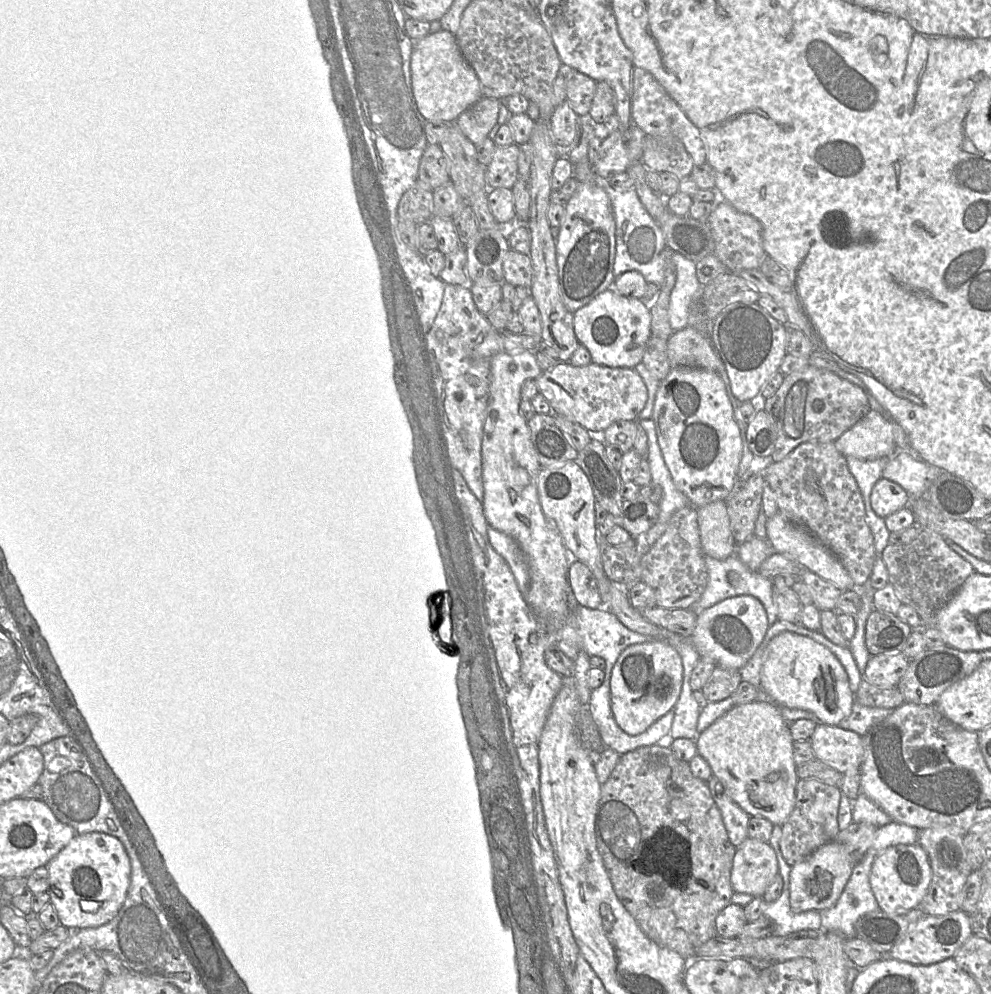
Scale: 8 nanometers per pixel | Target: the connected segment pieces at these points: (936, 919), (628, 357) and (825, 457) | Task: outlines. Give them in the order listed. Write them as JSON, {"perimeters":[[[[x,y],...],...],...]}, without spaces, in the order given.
{"perimeters":[[[[956,910],[943,916],[924,916],[918,920],[895,945],[889,956],[913,965],[931,965],[953,958],[957,950],[973,934],[969,914]]],[[[613,288],[596,296],[573,313],[574,332],[580,344],[590,352],[592,362],[620,368],[634,368],[642,362],[646,344],[651,338],[651,312],[637,298],[626,297]]],[[[804,442],[798,445],[789,455],[782,461],[772,463],[762,473],[764,480],[767,481],[777,496],[777,504],[779,512],[786,516],[792,523],[810,531],[826,548],[828,548],[843,564],[850,574],[856,586],[862,586],[869,582],[873,566],[876,560],[876,550],[874,545],[874,537],[872,531],[867,524],[867,516],[865,511],[865,503],[859,486],[850,472],[845,456],[843,456],[835,447],[833,442]]]]}

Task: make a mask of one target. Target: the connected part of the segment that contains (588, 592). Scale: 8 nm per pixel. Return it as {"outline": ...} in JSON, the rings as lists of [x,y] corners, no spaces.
{"outline":[[[574,560],[568,567],[568,584],[579,605],[590,609],[605,609],[595,577],[587,565]]]}

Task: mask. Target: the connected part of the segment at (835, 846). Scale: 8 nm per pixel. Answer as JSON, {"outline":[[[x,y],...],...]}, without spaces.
{"outline":[[[837,840],[821,846],[810,856],[791,866],[789,901],[792,910],[822,911],[833,907],[850,878],[853,866],[845,849]]]}

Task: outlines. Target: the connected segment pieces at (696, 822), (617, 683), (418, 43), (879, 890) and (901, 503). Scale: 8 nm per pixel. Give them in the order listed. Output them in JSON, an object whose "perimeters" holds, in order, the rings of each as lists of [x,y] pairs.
{"perimeters":[[[[658,744],[642,746],[622,754],[607,781],[601,784],[595,835],[598,851],[610,876],[614,891],[643,932],[658,945],[677,952],[685,959],[697,958],[695,956],[697,948],[718,935],[715,926],[716,918],[725,907],[732,903],[731,898],[735,892],[731,885],[731,871],[737,847],[728,837],[721,812],[711,795],[707,782],[695,777],[689,763],[680,760],[668,746]]],[[[651,641],[628,646],[621,652],[611,671],[610,701],[616,723],[629,735],[645,732],[673,710],[682,685],[682,658],[669,643]]],[[[444,29],[415,41],[411,54],[411,81],[416,104],[427,121],[455,122],[462,112],[482,98],[477,74],[463,56],[456,36]]],[[[899,844],[883,850],[874,860],[870,885],[880,910],[905,912],[920,906],[931,882],[932,870],[926,851],[917,844]]],[[[883,477],[876,482],[870,496],[873,510],[882,518],[909,507],[911,498],[899,484]]]]}

